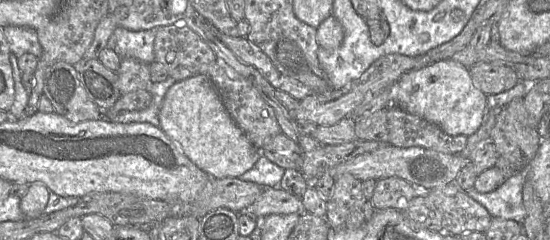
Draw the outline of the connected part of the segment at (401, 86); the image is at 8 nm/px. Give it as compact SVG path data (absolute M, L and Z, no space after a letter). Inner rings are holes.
M450 58L403 74L392 87L391 105L436 124L448 135L470 136L483 122L487 95L475 86L469 68Z

